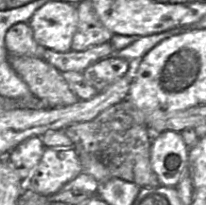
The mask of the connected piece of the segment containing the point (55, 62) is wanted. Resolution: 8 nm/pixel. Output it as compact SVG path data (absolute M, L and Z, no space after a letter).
M110 42L88 48L83 51L69 50L57 52L46 49L42 58L57 68L60 72L81 71L95 62L107 58L116 52Z

